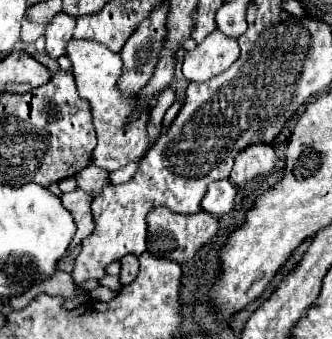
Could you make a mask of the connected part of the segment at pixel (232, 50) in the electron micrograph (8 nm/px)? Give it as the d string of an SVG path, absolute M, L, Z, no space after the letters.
M213 31L193 51L185 53L183 75L187 81L203 83L229 69L237 59L239 59L237 39L225 37L221 31Z

